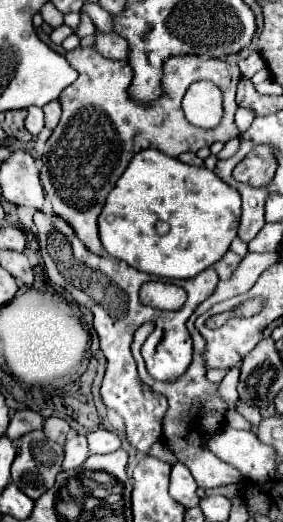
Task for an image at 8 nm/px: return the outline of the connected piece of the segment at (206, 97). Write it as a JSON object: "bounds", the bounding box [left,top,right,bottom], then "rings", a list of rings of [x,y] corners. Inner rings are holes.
{"bounds":[182,82,223,129],"rings":[[[196,82],[188,88],[182,108],[190,124],[198,128],[212,129],[223,116],[223,95],[212,82]]]}

